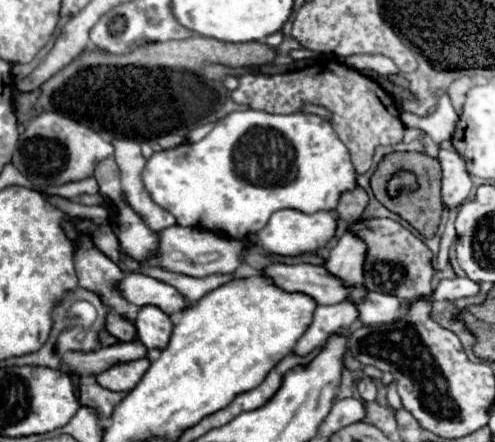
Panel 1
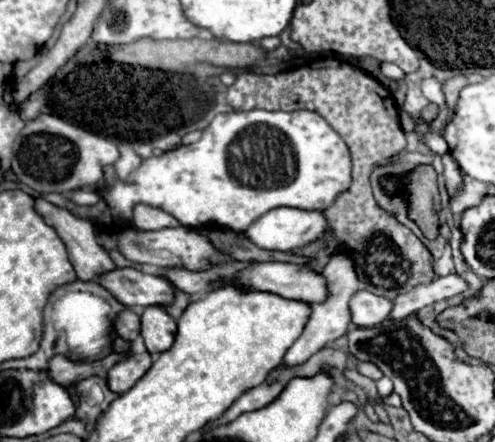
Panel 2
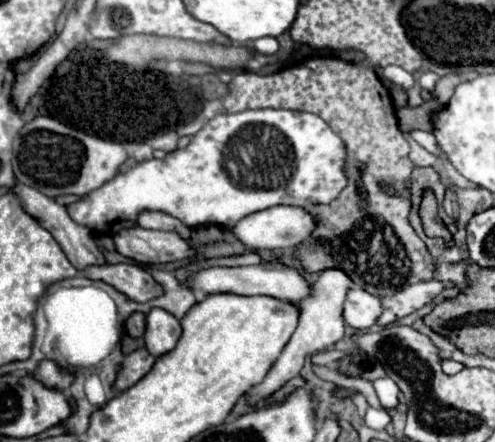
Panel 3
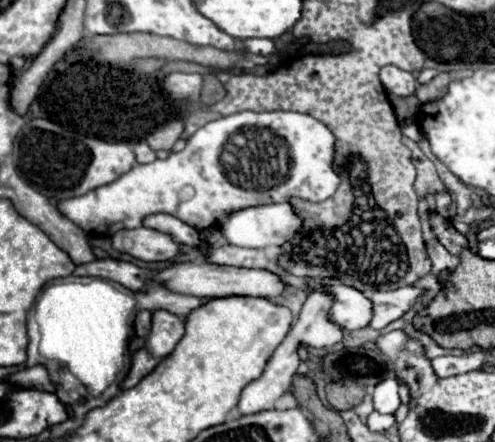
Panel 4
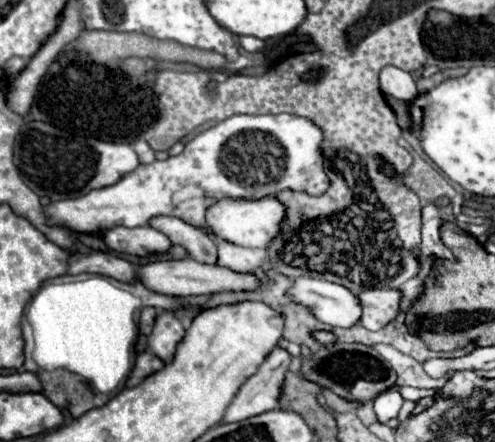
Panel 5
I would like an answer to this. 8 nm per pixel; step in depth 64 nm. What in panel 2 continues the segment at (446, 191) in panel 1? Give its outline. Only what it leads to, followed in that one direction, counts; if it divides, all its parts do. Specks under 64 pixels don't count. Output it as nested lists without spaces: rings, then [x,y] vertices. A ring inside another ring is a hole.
[[[444,154],[444,156],[442,156],[442,164],[444,164],[444,180],[446,180],[448,194],[454,196],[454,194],[458,192],[458,188],[462,186],[462,176],[460,176],[458,164],[452,160],[450,154]]]

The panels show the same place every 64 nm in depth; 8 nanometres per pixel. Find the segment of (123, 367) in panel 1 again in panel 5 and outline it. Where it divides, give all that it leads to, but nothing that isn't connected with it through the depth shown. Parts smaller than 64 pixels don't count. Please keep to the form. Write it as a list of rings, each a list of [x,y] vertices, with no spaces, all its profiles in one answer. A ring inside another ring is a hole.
[[[140,352],[138,358],[136,358],[136,366],[134,366],[134,370],[130,372],[130,376],[128,376],[126,386],[136,386],[136,384],[140,384],[146,376],[150,376],[152,372],[158,372],[162,366],[164,366],[164,362],[162,362],[160,358],[156,358],[154,354],[150,354],[150,352]]]

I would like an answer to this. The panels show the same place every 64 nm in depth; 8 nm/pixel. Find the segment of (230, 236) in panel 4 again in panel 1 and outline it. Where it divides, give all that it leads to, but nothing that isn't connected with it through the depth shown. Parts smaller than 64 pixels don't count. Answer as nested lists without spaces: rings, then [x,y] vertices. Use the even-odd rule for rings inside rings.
[[[280,210],[270,216],[268,224],[260,232],[256,232],[254,238],[268,252],[282,254],[282,256],[296,256],[326,246],[328,240],[334,236],[334,230],[336,230],[336,218],[332,216],[332,212],[304,214],[296,210]]]

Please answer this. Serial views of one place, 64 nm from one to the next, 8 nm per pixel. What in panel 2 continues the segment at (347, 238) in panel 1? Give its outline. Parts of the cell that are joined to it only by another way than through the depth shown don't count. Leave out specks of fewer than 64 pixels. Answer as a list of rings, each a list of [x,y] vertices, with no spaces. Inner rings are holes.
[[[338,250],[338,252],[334,252],[330,256],[326,268],[322,270],[322,276],[324,276],[324,282],[326,282],[326,288],[328,288],[328,296],[320,304],[310,304],[310,310],[312,312],[308,316],[308,322],[306,322],[302,334],[298,336],[298,340],[288,348],[288,352],[282,358],[282,366],[284,368],[292,368],[292,366],[304,364],[312,354],[316,354],[326,344],[334,342],[336,338],[340,338],[340,336],[344,336],[348,332],[348,326],[350,326],[348,300],[358,290],[358,284],[360,284],[358,282],[358,276],[354,272],[354,262],[342,250]]]

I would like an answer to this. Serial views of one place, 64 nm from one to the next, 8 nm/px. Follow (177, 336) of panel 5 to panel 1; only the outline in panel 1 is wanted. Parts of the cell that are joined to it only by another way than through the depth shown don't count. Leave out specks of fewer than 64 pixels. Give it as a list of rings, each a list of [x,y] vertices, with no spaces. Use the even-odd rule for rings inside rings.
[[[144,306],[138,312],[138,318],[134,320],[138,338],[148,350],[164,350],[168,346],[170,334],[172,334],[172,320],[166,312],[162,312],[156,306]]]

